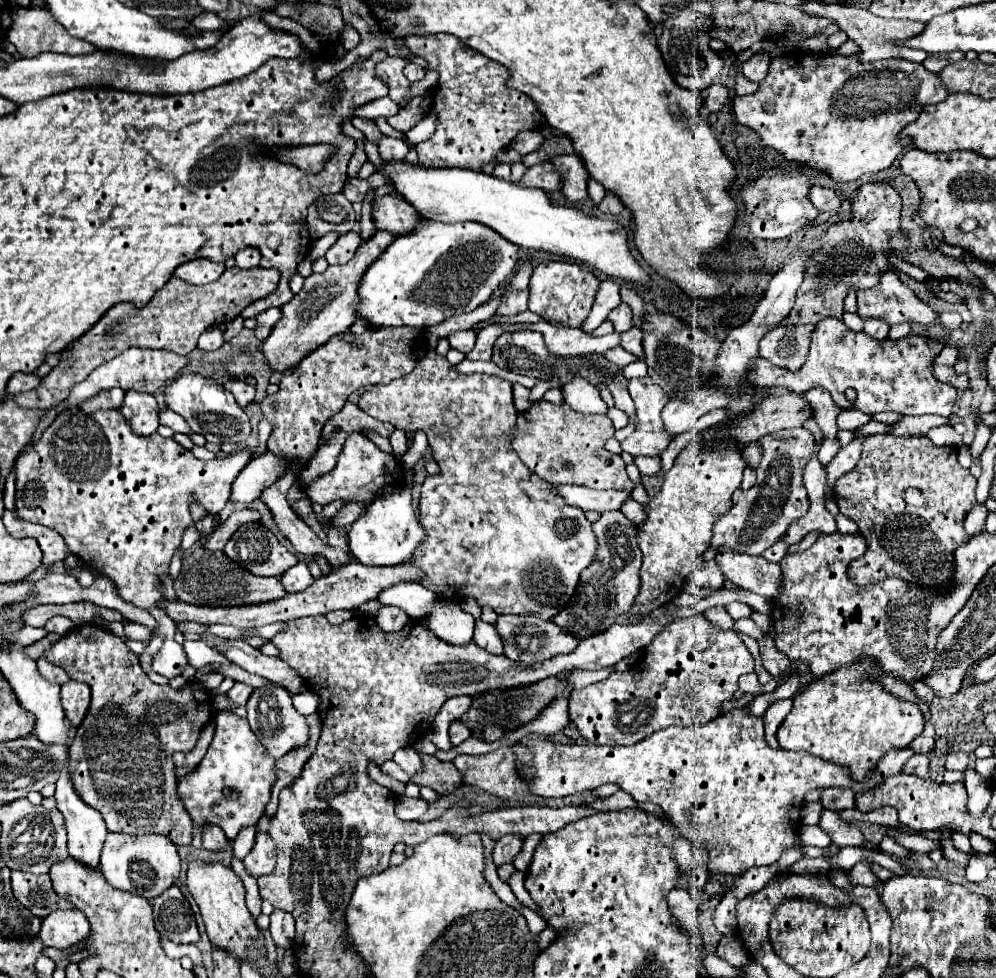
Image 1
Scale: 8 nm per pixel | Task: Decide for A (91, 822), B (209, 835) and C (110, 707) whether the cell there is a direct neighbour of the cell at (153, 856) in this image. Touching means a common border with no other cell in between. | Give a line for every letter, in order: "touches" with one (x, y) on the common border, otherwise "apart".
A: touches (101, 849)
B: apart
C: touches (146, 834)

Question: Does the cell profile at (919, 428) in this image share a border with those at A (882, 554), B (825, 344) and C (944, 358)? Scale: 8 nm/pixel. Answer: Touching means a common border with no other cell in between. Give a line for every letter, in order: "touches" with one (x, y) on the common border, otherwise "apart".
A: touches (905, 436)
B: touches (927, 414)
C: apart

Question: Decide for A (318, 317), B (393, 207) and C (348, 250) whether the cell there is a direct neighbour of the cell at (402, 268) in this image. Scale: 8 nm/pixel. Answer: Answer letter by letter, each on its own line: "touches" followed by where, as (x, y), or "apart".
A: touches (365, 272)
B: touches (411, 230)
C: apart

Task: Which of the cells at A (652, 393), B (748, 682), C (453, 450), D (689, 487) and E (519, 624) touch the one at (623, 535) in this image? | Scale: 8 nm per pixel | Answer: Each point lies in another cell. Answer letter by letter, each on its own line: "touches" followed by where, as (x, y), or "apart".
A: apart
B: apart
C: touches (582, 571)
D: touches (641, 564)
E: touches (564, 629)

